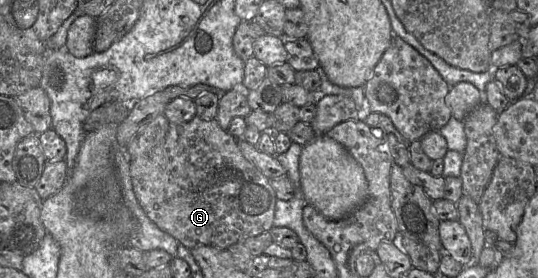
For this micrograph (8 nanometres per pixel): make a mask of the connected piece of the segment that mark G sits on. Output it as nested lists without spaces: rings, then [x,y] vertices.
[[[196,115],[193,119],[187,122],[170,123],[165,139],[160,145],[156,146],[148,156],[131,158],[130,175],[135,196],[148,218],[153,221],[158,228],[173,236],[179,243],[183,244],[188,249],[200,245],[212,246],[218,249],[227,249],[235,243],[244,243],[244,241],[250,237],[270,231],[273,227],[277,197],[271,186],[271,179],[263,175],[258,168],[243,156],[238,146],[238,139],[233,137],[228,130],[222,129],[216,119],[204,120]]]

